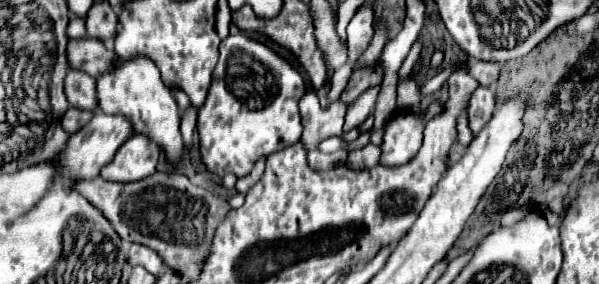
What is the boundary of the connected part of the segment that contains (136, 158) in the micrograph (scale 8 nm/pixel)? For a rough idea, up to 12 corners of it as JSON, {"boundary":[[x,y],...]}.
{"boundary":[[131,136],[101,170],[103,180],[155,174],[161,148]]}

